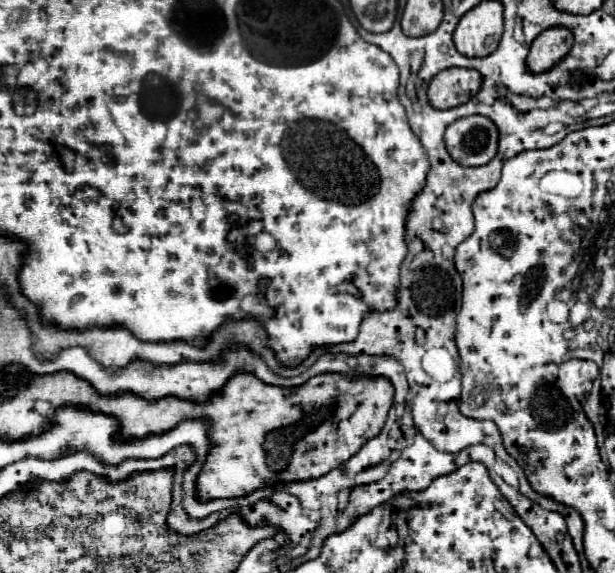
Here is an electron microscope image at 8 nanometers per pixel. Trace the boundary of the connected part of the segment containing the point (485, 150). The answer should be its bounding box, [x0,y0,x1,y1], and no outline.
[445,116,499,166]

